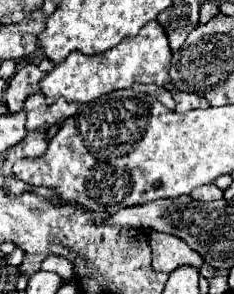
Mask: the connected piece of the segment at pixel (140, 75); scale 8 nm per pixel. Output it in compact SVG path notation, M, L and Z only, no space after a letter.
M152 20L146 26L142 26L136 38L122 40L118 46L114 46L104 54L86 56L82 52L72 52L62 64L54 66L54 70L40 80L40 88L46 98L64 98L66 102L80 102L80 104L92 102L112 90L130 88L134 82L158 84L158 86L172 82L168 74L170 60L172 52L168 46L166 32L156 20Z

